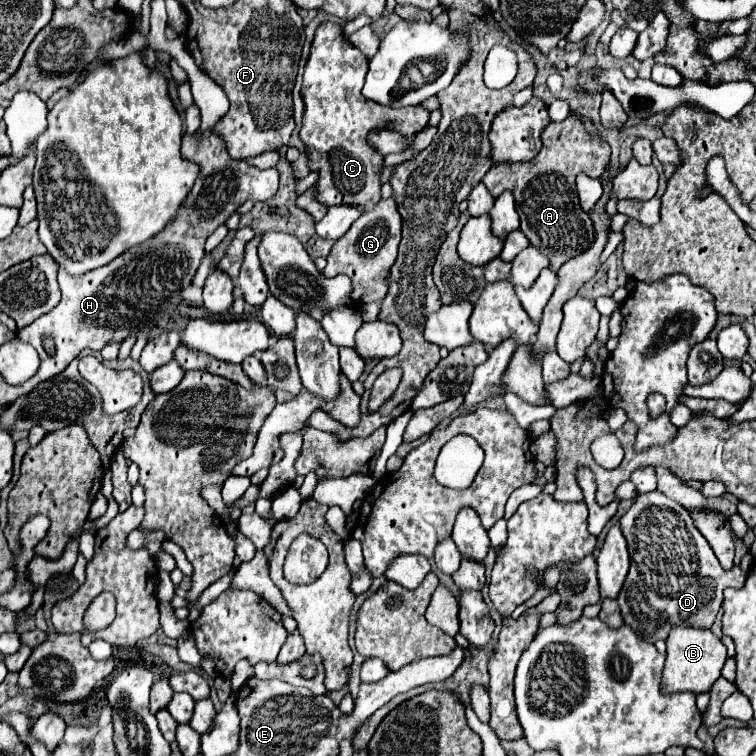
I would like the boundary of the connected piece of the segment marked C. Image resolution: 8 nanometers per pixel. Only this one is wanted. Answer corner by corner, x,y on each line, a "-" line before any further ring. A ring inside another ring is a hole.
322,22
316,30
310,58
304,72
302,98
306,104
304,124
300,138
308,148
310,168
320,172
318,200
326,206
338,204
360,204
368,200
380,200
380,172
382,154
366,144
370,130
396,128
404,136
412,136
422,130
428,122
430,112
422,106
408,108
384,108
362,96
362,80
368,70
368,58
352,46
344,36
342,28
334,22

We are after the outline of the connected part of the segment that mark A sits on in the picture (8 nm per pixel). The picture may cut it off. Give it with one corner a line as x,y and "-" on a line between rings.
574,114
562,122
550,122
540,140
544,148
536,158
528,162
498,162
490,168
482,182
494,198
504,190
510,190
516,196
520,230
526,234
530,244
550,260
550,268
558,270
566,260
580,256
594,242
594,222
580,206
576,176
586,172
592,178
600,178
610,162
610,146
608,142
592,140

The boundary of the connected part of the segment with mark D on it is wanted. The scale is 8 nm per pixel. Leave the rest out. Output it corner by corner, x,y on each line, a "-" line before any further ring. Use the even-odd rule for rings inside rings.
658,490
640,494
618,524
622,528
630,552
630,572
626,576
624,588
620,590
618,604
622,610
624,624
628,624
642,640
650,644
658,640
666,640
668,632
676,626
710,628
722,604
722,590
728,586
732,588
744,586
746,572
742,572
738,566
734,566
732,570
724,570
718,558
714,556
708,540
696,528
690,512

